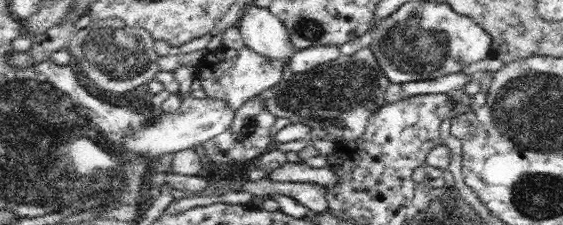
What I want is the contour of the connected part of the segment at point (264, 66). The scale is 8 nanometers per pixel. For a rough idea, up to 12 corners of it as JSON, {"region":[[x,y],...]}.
{"region":[[216,42],[195,77],[232,110],[282,81],[287,62]]}

